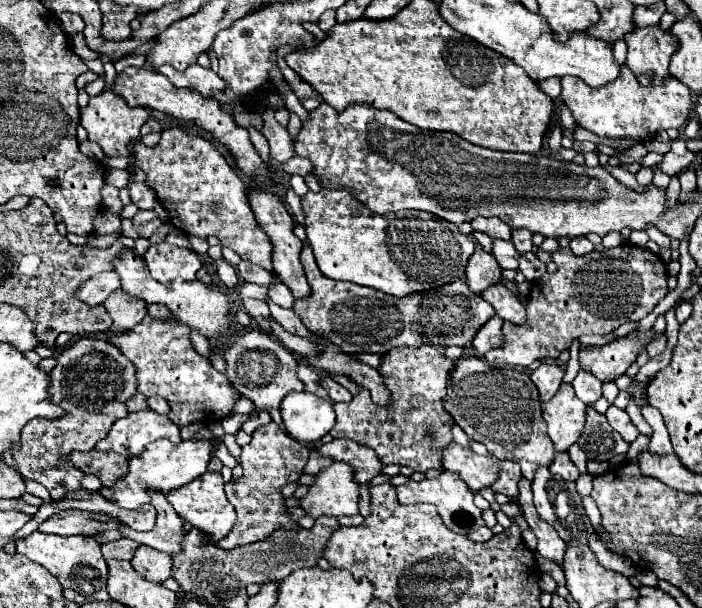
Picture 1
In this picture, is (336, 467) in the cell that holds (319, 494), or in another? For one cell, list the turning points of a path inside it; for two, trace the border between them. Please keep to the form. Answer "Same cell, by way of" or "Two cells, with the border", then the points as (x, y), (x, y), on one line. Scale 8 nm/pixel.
Same cell, by way of (326, 481)

